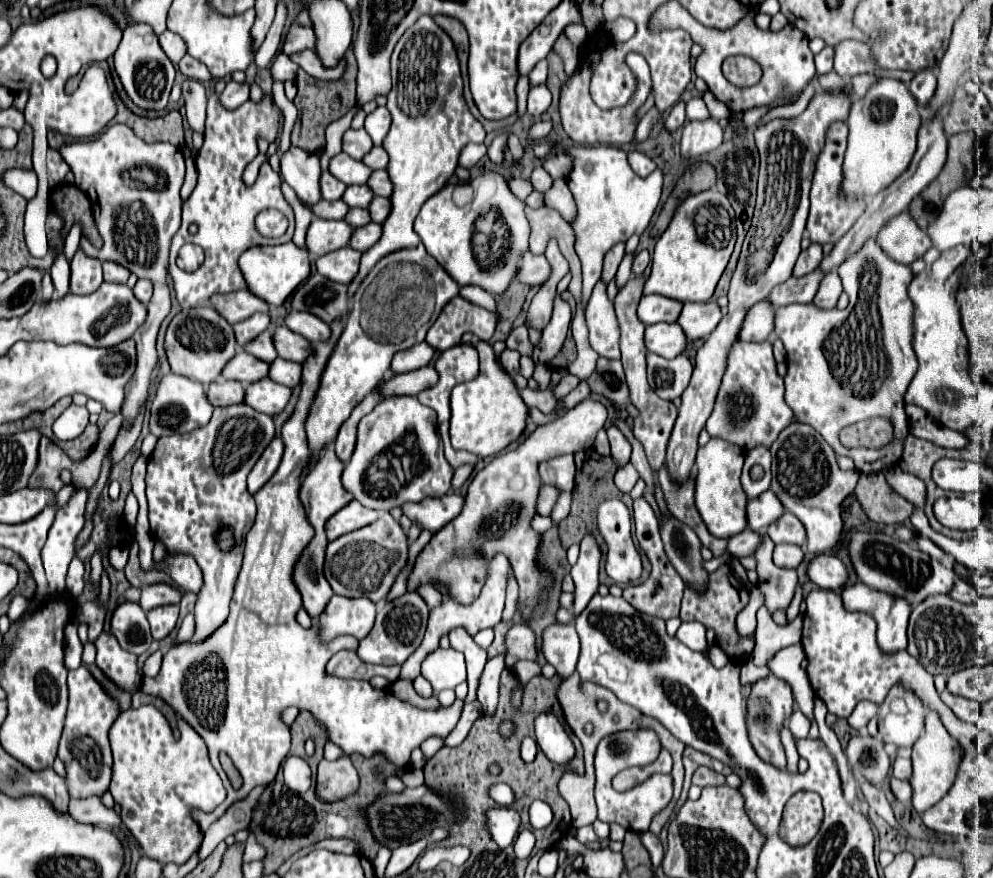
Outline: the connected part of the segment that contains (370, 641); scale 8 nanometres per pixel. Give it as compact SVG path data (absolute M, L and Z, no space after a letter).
M405 593L395 601L387 601L383 607L377 609L377 619L373 629L365 639L361 639L357 655L365 663L373 665L403 665L405 659L421 645L423 633L429 621L429 607L417 593Z

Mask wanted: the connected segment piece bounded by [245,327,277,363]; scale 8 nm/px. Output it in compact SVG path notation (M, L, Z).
M273 327L267 329L265 333L261 333L255 341L251 341L251 345L247 345L245 351L253 353L257 359L267 361L267 363L275 361L277 359L277 349L273 345Z

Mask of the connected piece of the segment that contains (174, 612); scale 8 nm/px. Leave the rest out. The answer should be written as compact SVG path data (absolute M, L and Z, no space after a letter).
M165 605L165 607L149 611L147 619L149 619L149 625L151 625L153 639L155 641L165 639L175 629L177 617L179 617L179 605L169 605L169 607Z

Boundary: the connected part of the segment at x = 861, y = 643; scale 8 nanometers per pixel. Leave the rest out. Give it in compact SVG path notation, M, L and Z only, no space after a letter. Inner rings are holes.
M817 589L811 591L805 599L807 611L803 619L803 649L807 655L807 675L813 685L813 691L819 699L825 701L829 713L837 717L849 717L855 709L855 705L863 699L881 703L885 701L889 689L903 681L903 685L919 691L923 701L927 701L929 709L935 709L939 715L943 715L943 725L947 725L947 731L961 741L961 745L969 745L977 737L977 729L953 715L953 711L939 699L939 693L935 691L933 677L915 661L907 651L895 651L885 653L879 649L875 639L875 619L863 611L847 611L841 595L835 591Z

